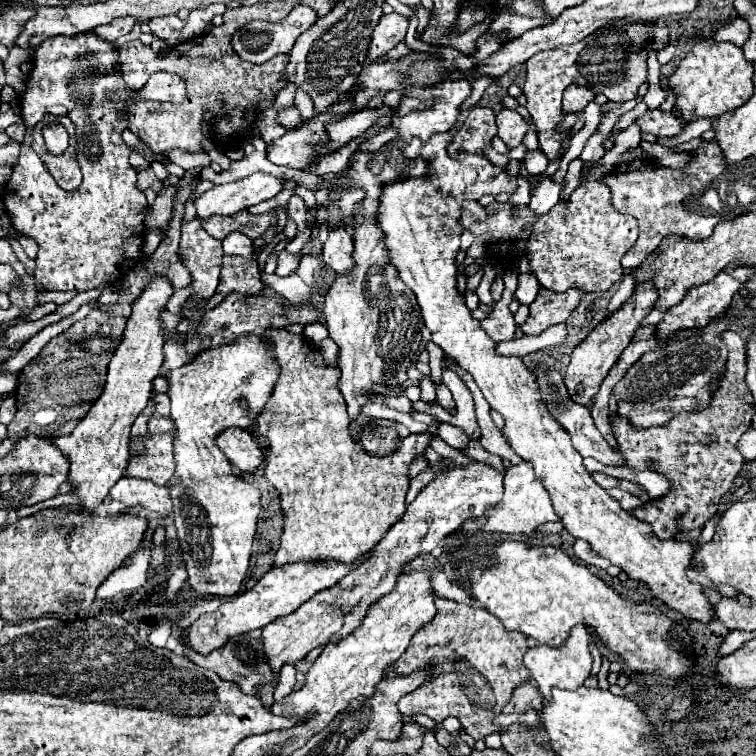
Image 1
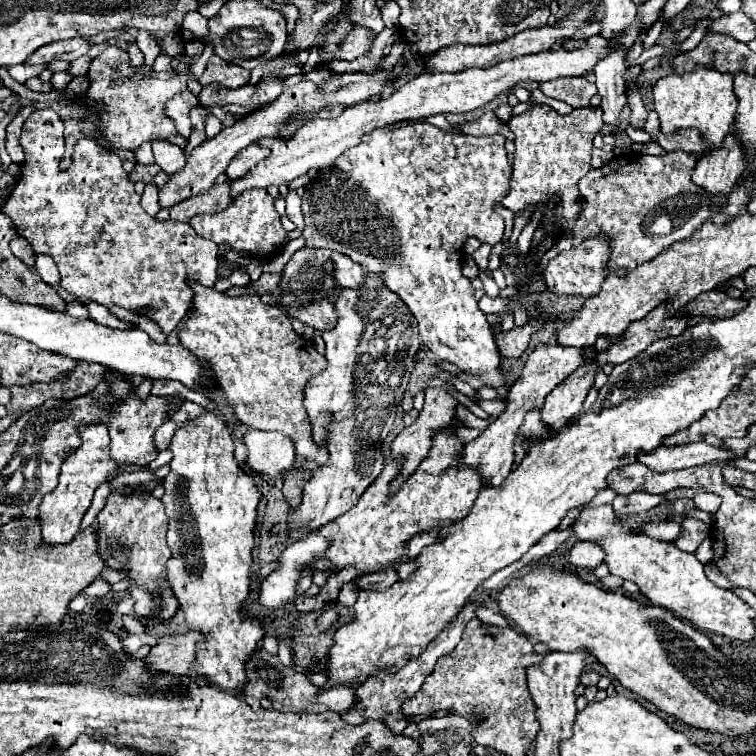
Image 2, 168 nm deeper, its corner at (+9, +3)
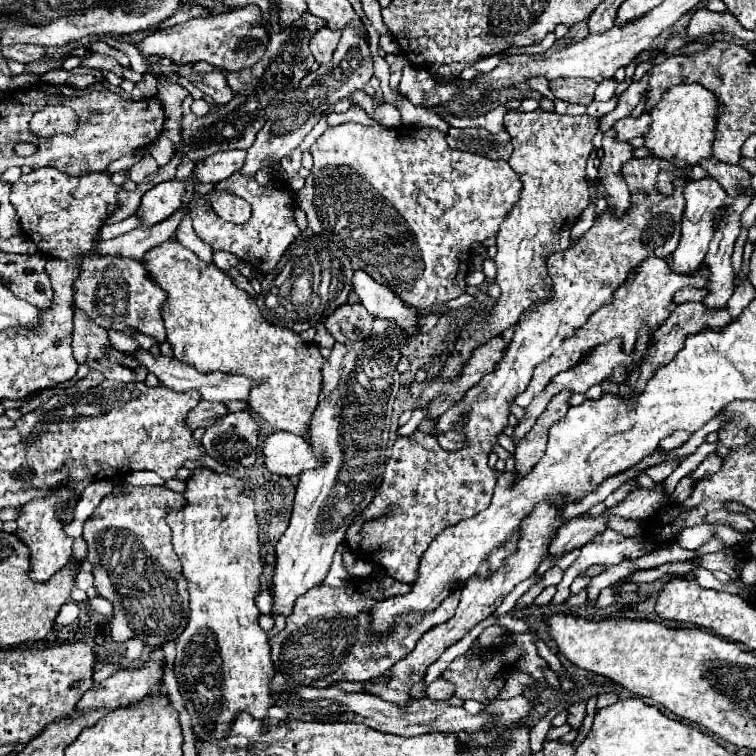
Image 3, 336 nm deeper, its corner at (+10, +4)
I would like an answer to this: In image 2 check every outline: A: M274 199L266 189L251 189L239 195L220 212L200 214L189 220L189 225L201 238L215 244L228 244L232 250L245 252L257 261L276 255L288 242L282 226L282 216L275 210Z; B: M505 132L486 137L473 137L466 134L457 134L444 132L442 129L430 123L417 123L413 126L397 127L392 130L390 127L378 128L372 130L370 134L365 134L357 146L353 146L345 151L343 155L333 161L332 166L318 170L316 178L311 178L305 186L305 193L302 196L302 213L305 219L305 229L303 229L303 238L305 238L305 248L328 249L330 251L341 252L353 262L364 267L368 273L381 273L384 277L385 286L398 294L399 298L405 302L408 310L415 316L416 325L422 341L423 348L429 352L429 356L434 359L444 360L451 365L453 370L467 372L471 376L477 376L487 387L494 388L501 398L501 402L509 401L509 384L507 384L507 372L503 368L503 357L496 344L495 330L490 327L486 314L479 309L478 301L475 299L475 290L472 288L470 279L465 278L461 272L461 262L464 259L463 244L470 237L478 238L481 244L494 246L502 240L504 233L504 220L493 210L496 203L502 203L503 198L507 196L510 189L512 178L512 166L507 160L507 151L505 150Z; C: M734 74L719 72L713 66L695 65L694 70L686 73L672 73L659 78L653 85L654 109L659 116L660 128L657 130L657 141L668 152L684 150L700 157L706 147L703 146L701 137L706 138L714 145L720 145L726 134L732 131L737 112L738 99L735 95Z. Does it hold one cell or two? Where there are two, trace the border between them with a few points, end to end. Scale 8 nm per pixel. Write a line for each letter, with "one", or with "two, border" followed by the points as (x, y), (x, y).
A: one
B: one
C: two, border (660, 128), (670, 132), (677, 128), (694, 126), (702, 136)

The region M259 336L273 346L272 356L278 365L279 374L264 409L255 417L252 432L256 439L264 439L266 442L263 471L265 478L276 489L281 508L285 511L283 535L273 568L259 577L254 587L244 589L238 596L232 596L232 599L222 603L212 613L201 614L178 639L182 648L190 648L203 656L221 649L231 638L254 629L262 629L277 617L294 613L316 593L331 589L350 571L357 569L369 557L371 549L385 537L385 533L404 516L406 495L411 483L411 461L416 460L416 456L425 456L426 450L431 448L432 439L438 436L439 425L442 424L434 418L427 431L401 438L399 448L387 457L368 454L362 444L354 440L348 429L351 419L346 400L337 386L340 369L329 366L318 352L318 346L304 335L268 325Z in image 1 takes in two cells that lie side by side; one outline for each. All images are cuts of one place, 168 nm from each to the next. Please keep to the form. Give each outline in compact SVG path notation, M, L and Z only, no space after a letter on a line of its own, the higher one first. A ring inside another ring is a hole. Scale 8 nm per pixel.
M268 325L259 336L273 346L272 356L279 368L272 394L252 426L253 436L266 442L264 476L276 489L281 508L285 511L283 535L273 567L300 560L354 562L356 556L373 549L404 516L411 483L411 461L416 460L416 456L425 456L442 423L434 418L427 431L401 438L399 448L387 457L368 454L348 429L351 419L346 400L337 386L340 369L329 366L318 352L318 346L304 335Z
M371 550L356 556L354 562L341 563L327 560L300 560L293 563L282 564L281 567L270 568L264 576L259 577L258 583L249 590L244 589L238 596L232 596L226 603L222 603L212 613L201 614L180 638L178 642L182 648L190 648L199 655L208 656L212 651L221 649L231 638L246 634L254 629L262 629L277 617L284 617L294 613L300 605L314 597L316 593L331 589L342 580L350 571L369 557Z

